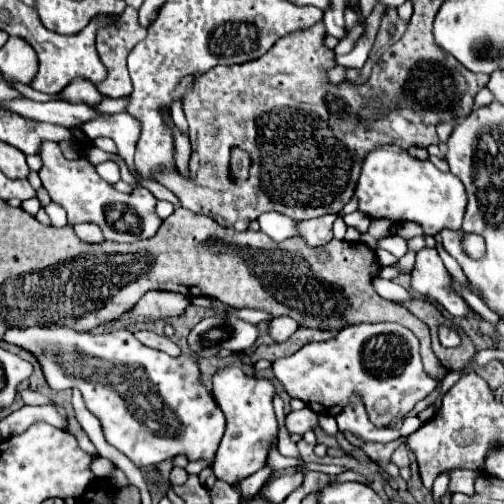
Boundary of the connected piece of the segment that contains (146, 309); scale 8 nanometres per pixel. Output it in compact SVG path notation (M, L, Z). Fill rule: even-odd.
M149 291L131 311L121 315L119 319L147 319L147 321L167 321L173 317L181 317L189 307L189 299L171 291Z

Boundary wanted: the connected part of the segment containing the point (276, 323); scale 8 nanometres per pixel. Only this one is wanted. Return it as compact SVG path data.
M279 317L269 323L269 333L275 341L285 341L293 331L297 331L297 321L289 317Z

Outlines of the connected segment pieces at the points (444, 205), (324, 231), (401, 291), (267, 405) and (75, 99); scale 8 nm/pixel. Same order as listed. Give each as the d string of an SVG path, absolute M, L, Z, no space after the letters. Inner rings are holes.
M381 145L365 155L354 195L359 203L357 211L369 219L389 219L395 225L415 221L423 227L425 235L433 237L439 235L441 229L459 229L467 205L459 177L451 171L439 171L429 159L413 159L399 145Z
M325 215L317 219L307 219L307 221L295 221L295 227L297 227L295 237L303 239L305 245L309 247L323 247L333 237L331 227L335 219L337 215Z
M381 277L373 279L373 289L375 289L375 293L379 293L383 299L389 299L389 301L405 301L405 299L409 299L409 293L407 293L405 287L397 285L395 281L385 281Z
M219 367L213 375L213 397L227 419L227 429L219 445L213 471L217 479L237 483L267 465L267 455L279 437L279 423L273 411L275 387L269 379L245 375L241 367Z
M75 79L63 89L61 95L71 103L87 103L89 107L97 105L103 99L101 93L97 93L97 87L87 79Z

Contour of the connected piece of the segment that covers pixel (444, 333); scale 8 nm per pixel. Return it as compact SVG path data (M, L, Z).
M441 325L439 327L439 341L443 347L457 347L457 345L461 345L461 335L453 327Z

